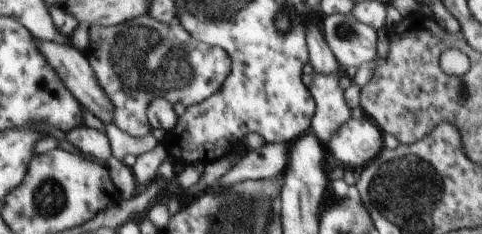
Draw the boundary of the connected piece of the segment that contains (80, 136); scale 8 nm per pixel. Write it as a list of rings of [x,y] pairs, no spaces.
[[[79,126],[68,131],[66,137],[79,151],[97,159],[107,160],[112,156],[109,138],[94,128]]]

